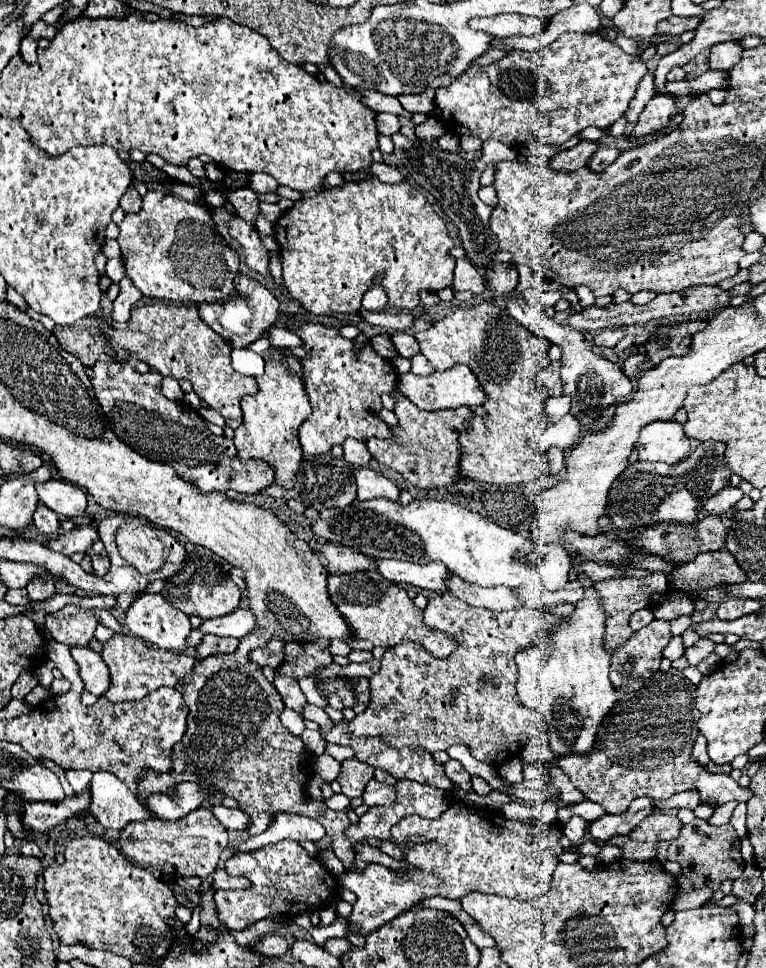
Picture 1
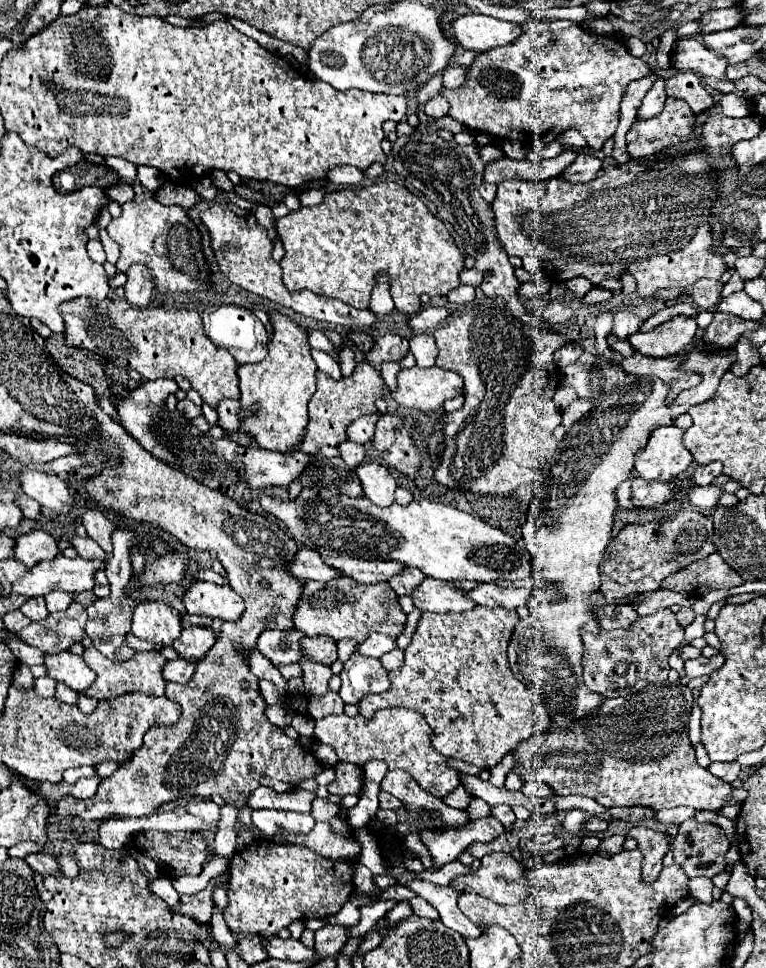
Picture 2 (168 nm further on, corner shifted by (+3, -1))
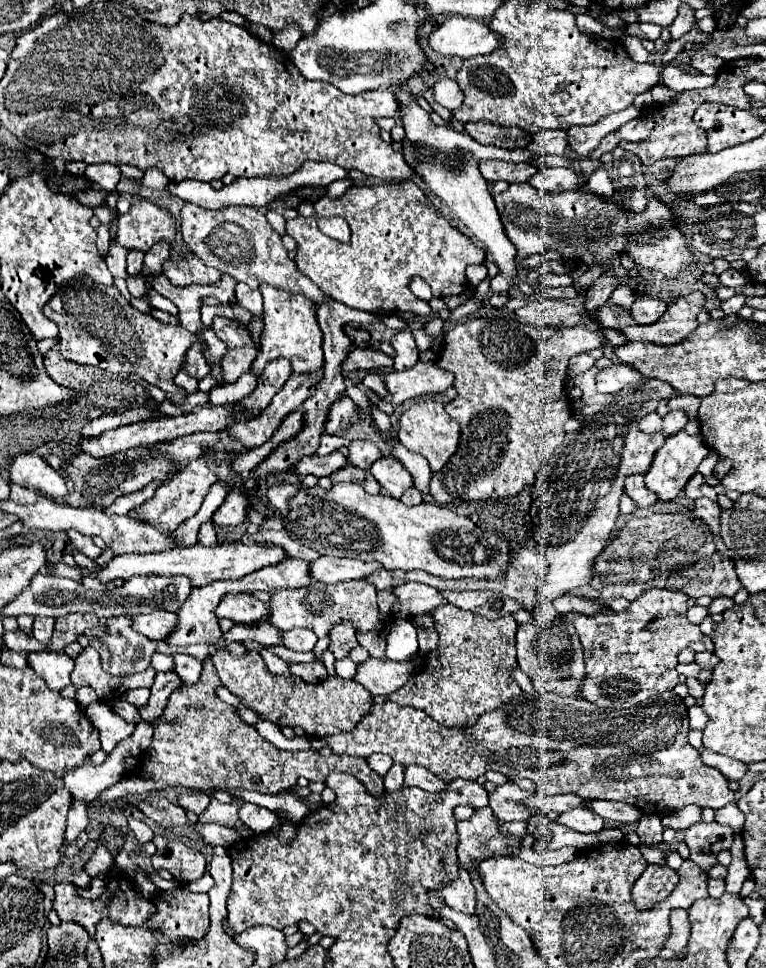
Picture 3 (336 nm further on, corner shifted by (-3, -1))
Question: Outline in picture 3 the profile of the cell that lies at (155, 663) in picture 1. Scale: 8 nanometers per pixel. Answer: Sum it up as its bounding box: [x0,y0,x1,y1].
[72,647,156,701]

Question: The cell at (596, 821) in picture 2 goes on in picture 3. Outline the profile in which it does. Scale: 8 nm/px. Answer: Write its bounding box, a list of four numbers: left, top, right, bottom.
[556,807,604,833]

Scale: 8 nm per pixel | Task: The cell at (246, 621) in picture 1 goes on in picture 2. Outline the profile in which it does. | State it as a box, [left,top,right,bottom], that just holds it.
[172,627,216,661]

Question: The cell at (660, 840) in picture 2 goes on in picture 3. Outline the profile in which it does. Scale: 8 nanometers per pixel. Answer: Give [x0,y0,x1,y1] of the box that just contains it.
[632,865,678,909]

